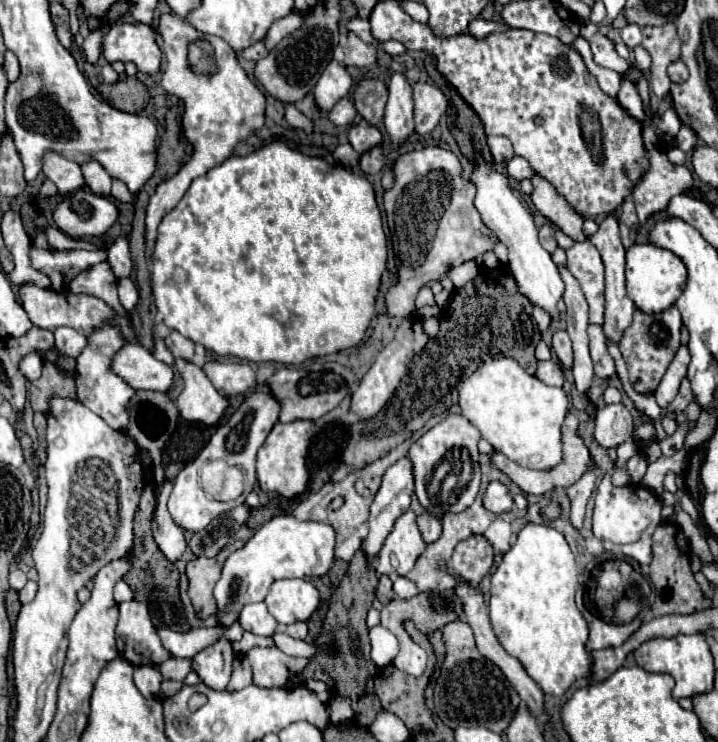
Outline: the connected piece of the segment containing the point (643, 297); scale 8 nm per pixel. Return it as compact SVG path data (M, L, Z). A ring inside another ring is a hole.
M635 243L627 249L625 275L627 275L627 295L645 313L663 311L665 307L673 305L679 299L681 291L685 289L687 281L685 263L669 249L657 247L653 243Z

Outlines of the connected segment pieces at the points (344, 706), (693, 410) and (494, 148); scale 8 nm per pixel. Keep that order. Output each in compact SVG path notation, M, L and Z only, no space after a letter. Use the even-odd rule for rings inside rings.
M333 695L333 699L331 699L331 721L335 725L339 725L339 723L345 723L351 719L353 719L353 711L349 707L349 701L339 697L339 695Z
M692 401L684 412L677 415L676 420L678 420L678 422L680 422L680 423L682 423L686 420L690 420L690 423L691 423L690 431L691 431L694 428L694 426L701 414L701 411L702 410L699 407L699 405L697 405L697 403L695 403L695 401Z
M487 137L487 145L491 149L495 163L507 163L515 155L513 145L507 137Z

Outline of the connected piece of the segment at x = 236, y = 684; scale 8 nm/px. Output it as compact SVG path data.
M237 655L233 661L233 675L227 691L239 691L241 687L247 687L247 685L251 685L251 667L245 655Z

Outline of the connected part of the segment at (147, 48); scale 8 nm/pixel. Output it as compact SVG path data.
M115 23L103 37L103 57L109 63L115 61L133 61L139 71L143 73L157 73L161 67L161 51L155 41L155 31L151 25L145 23Z

